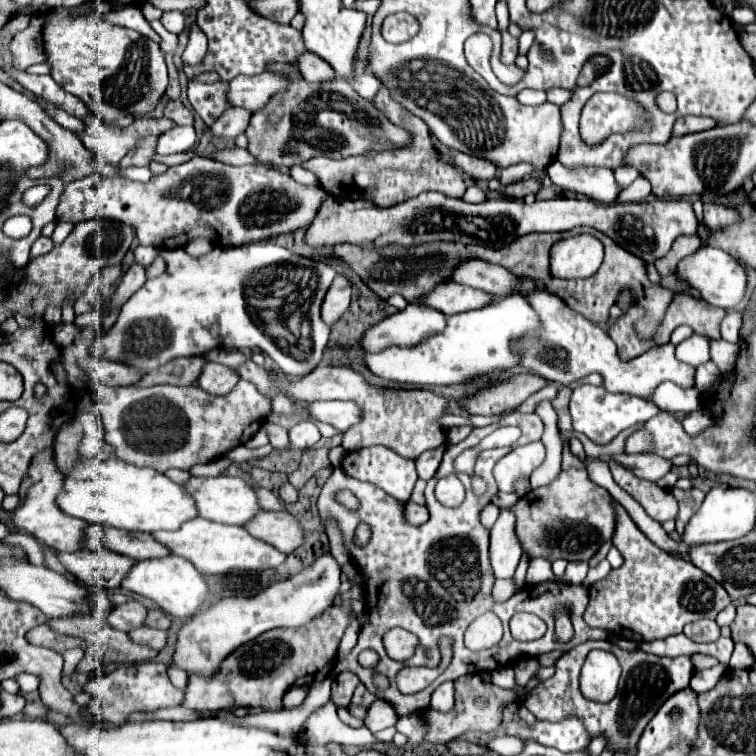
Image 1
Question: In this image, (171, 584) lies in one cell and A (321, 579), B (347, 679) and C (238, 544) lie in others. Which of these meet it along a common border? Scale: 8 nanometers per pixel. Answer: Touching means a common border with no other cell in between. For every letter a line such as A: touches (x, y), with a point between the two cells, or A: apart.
A: touches (193, 615)
B: apart
C: touches (190, 562)

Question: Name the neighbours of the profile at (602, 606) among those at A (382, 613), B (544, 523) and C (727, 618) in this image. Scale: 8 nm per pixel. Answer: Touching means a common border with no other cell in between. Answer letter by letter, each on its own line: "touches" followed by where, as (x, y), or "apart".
A: touches (587, 622)
B: touches (616, 520)
C: touches (722, 610)

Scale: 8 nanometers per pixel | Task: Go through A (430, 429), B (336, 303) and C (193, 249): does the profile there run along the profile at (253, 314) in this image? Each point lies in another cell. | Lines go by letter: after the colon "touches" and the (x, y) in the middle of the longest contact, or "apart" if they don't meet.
A: touches (307, 374)
B: touches (322, 303)
C: touches (191, 254)

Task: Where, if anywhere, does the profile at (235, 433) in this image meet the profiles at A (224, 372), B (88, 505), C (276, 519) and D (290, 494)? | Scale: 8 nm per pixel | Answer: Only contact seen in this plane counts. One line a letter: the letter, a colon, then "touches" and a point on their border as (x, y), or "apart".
A: touches (216, 394)
B: touches (138, 466)
C: apart
D: apart

